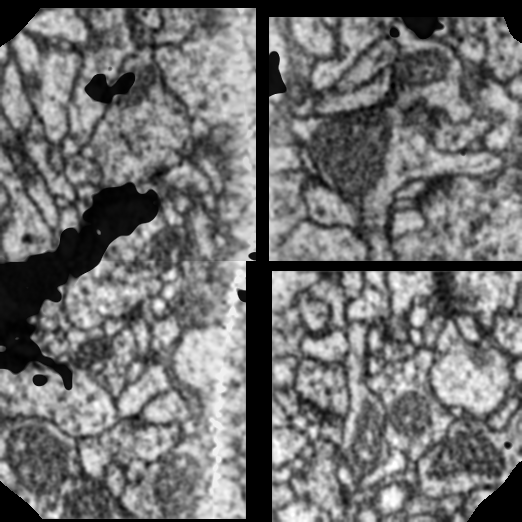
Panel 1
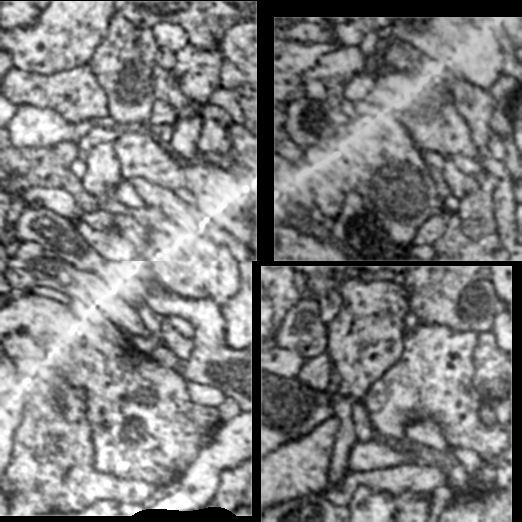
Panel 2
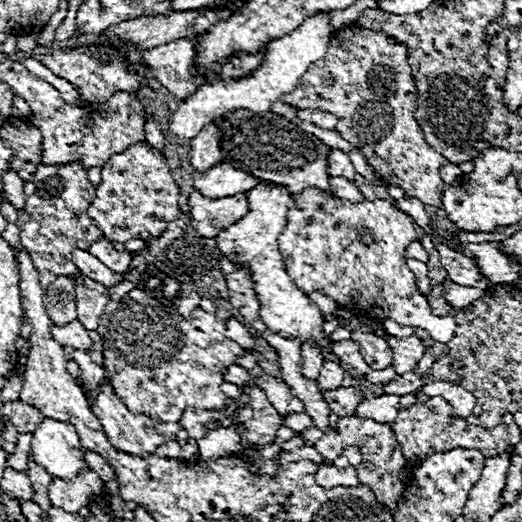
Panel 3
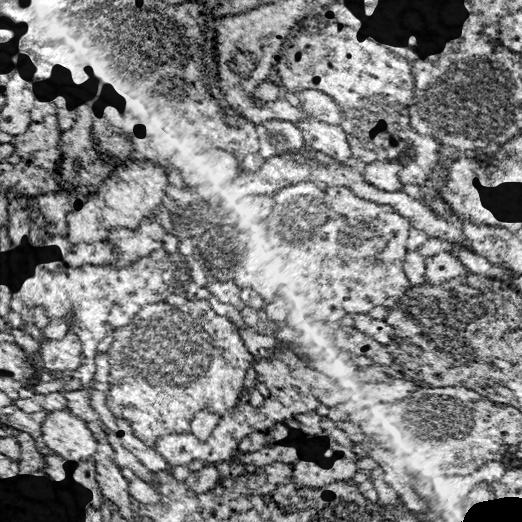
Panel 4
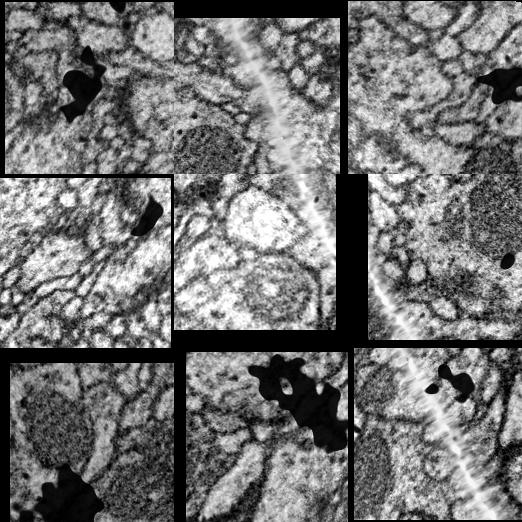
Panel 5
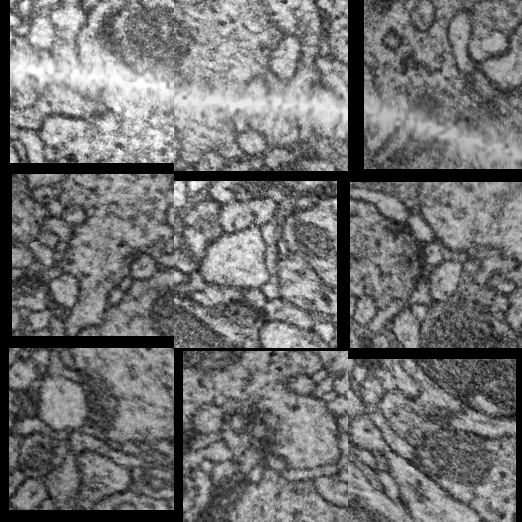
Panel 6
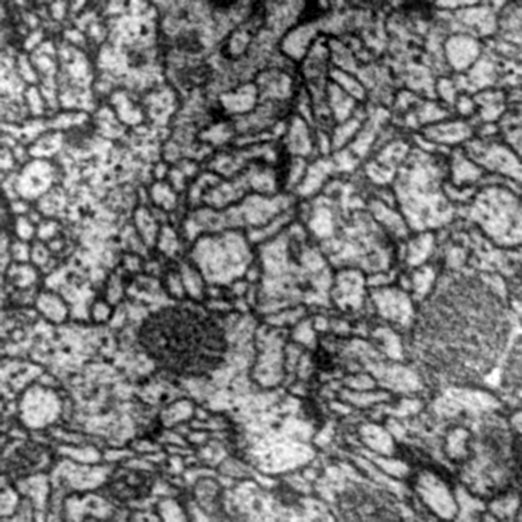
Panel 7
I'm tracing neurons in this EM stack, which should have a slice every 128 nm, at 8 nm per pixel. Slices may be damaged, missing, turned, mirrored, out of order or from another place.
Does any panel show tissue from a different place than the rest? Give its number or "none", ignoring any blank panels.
none

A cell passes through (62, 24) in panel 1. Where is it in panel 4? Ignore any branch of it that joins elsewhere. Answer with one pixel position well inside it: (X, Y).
(107, 301)

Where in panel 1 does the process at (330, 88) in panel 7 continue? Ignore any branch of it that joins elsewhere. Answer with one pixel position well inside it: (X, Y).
(410, 220)

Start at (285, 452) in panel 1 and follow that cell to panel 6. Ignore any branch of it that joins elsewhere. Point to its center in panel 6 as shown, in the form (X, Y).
(406, 328)

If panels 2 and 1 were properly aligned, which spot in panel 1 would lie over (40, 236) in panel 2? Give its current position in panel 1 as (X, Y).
(385, 437)

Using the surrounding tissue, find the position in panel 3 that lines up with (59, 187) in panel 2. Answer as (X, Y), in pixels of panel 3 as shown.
(443, 347)

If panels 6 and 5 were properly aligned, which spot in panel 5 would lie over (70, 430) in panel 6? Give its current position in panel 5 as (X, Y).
(146, 36)

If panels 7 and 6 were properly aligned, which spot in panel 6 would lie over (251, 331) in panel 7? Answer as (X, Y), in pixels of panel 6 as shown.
(263, 328)

